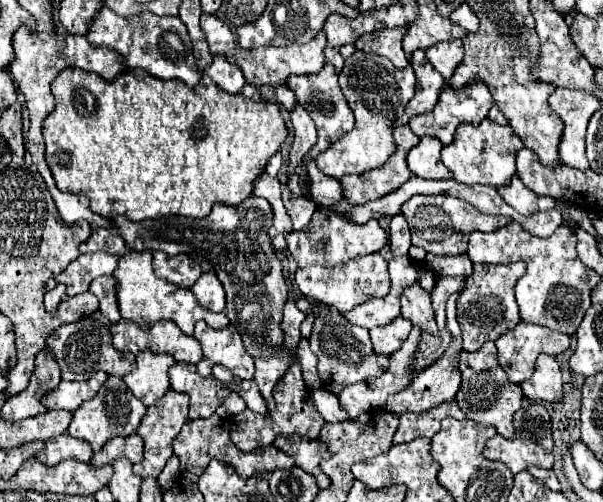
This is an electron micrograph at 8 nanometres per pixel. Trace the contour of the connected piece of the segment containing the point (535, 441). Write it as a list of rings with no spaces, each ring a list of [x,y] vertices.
[[[530,404],[526,408],[520,408],[514,414],[514,430],[516,430],[516,436],[512,440],[502,438],[502,436],[494,436],[492,440],[488,440],[484,446],[484,456],[488,460],[504,462],[512,474],[518,474],[518,472],[526,470],[528,466],[552,468],[554,440],[552,440],[552,424],[550,424],[548,410],[542,404]]]

